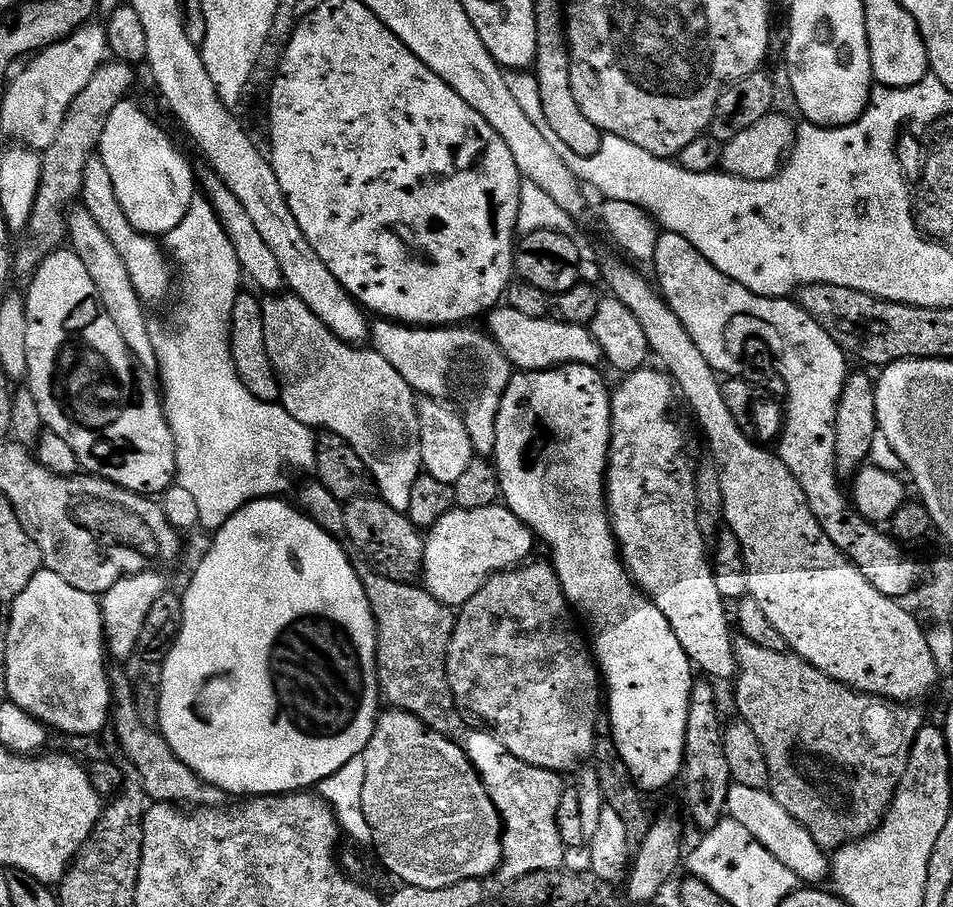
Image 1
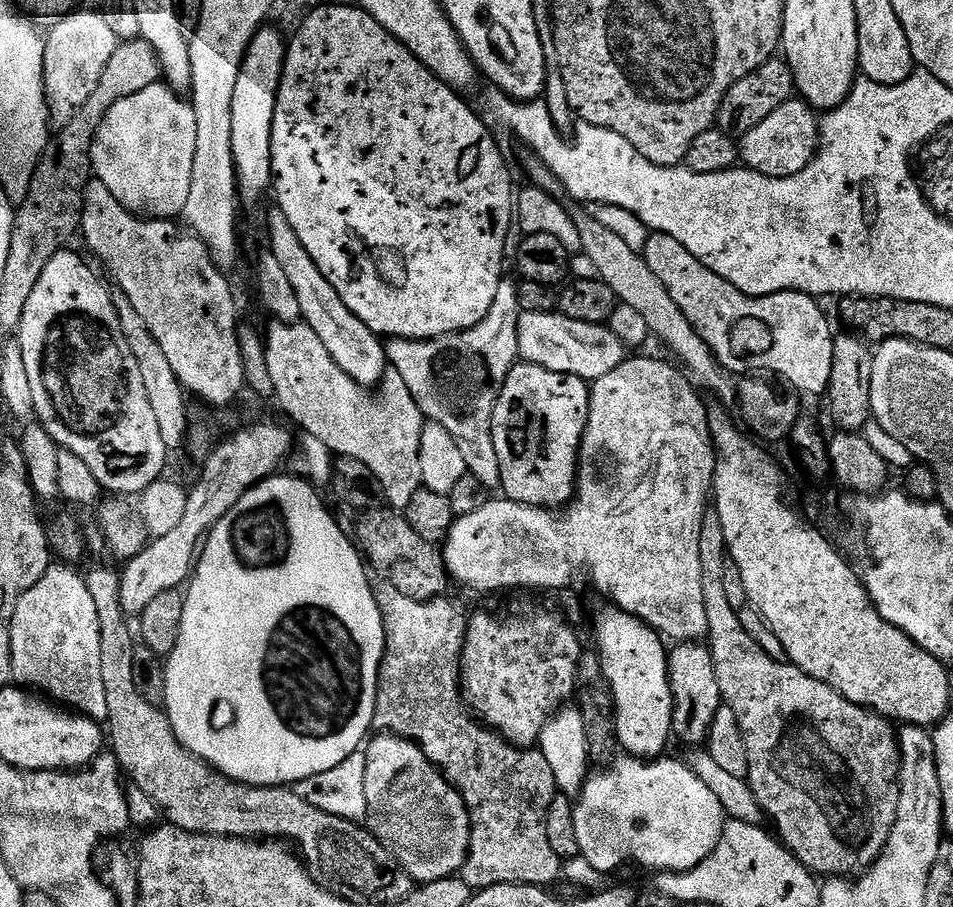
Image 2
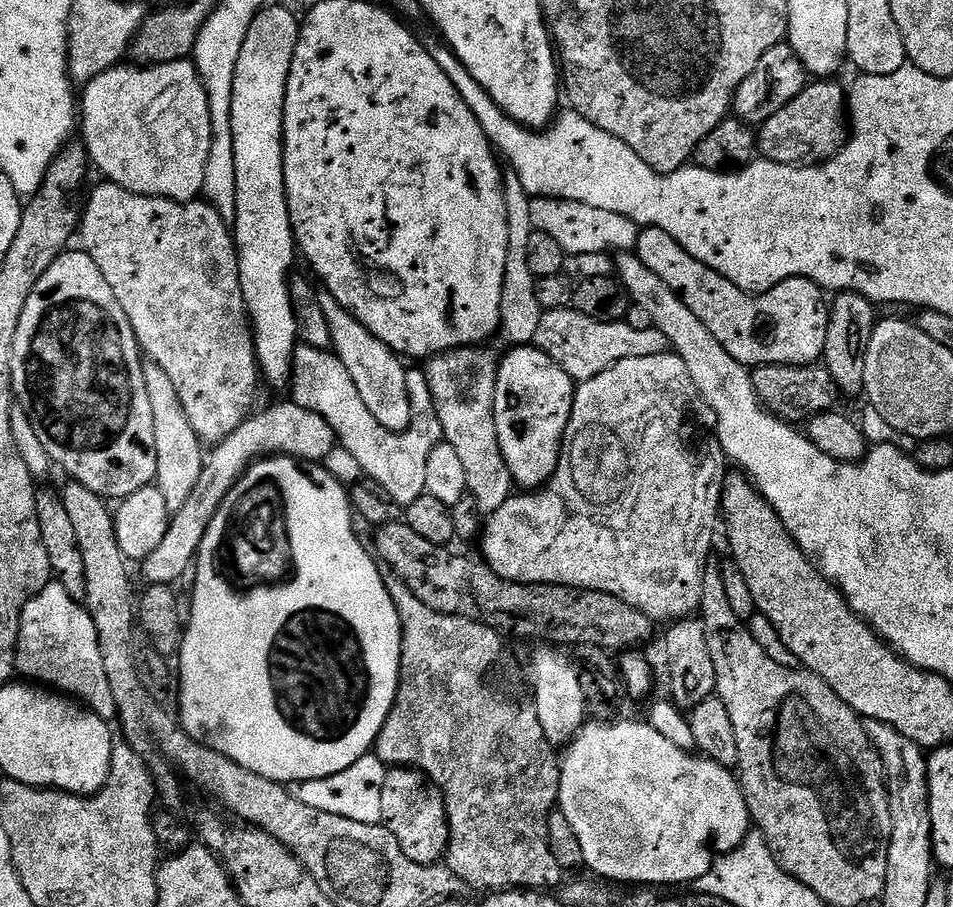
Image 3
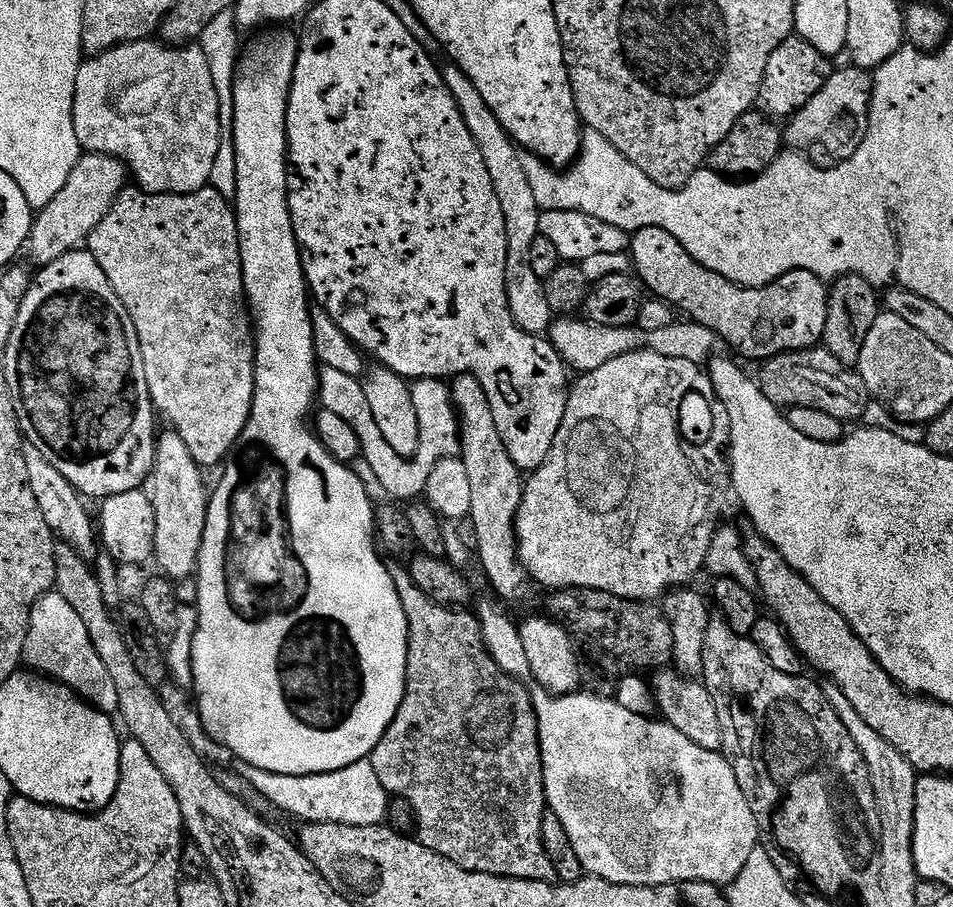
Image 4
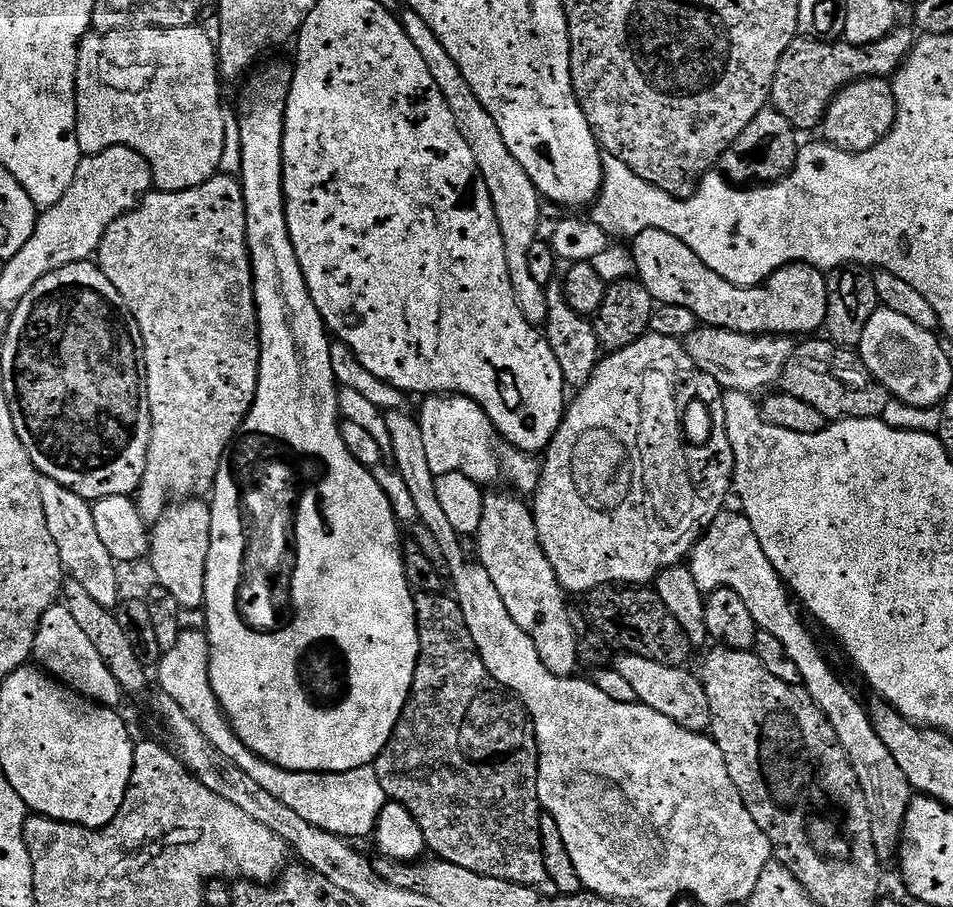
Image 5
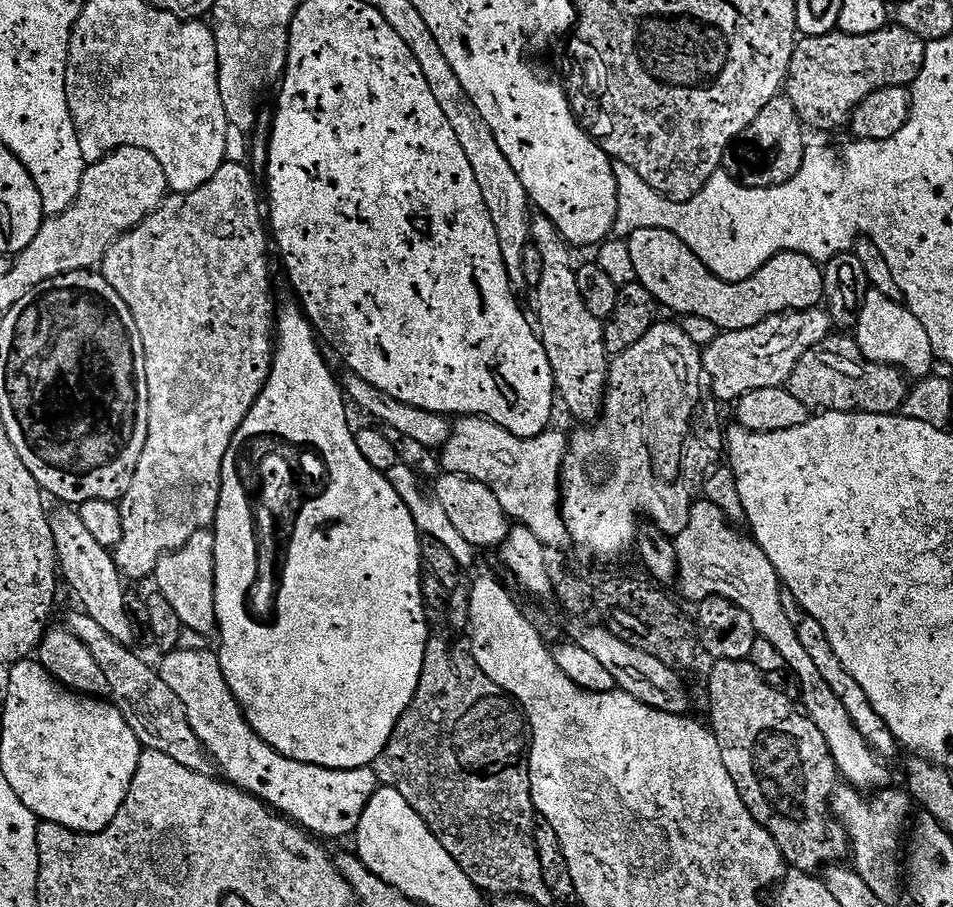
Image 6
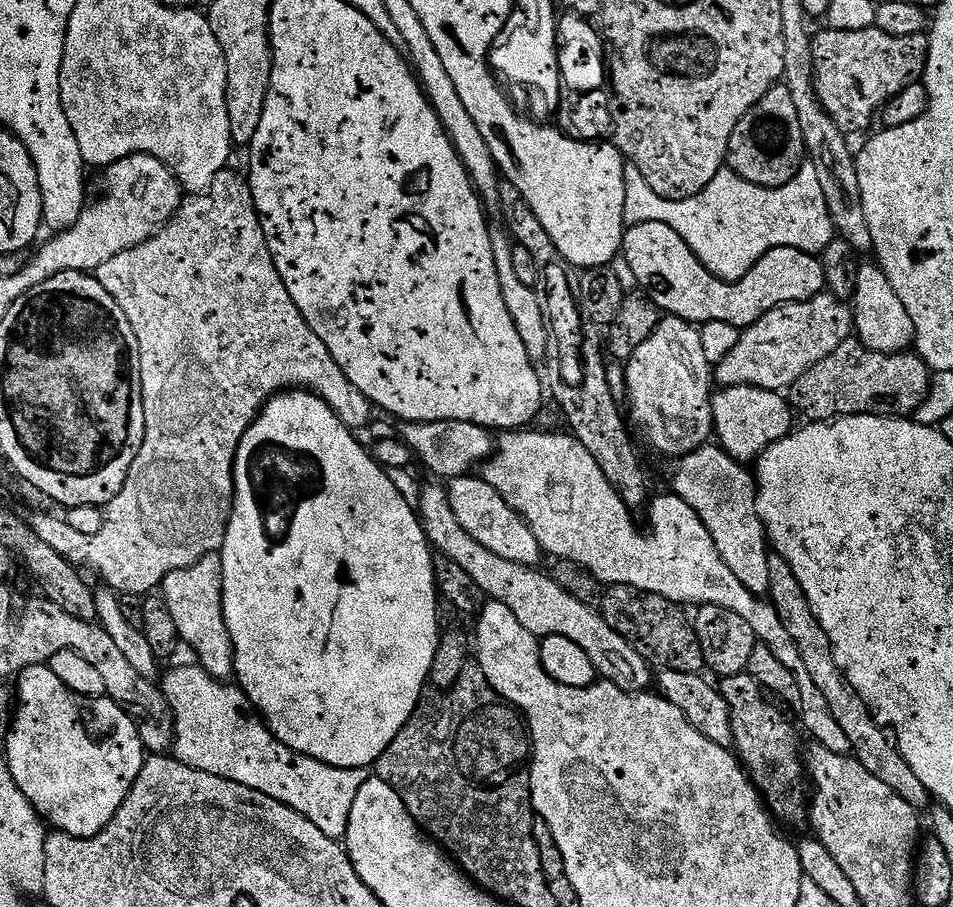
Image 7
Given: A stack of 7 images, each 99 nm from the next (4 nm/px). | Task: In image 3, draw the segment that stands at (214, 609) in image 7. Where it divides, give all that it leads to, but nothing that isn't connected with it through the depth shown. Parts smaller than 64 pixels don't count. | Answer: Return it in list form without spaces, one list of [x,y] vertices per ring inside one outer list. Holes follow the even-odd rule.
[[[145,359],[142,378],[146,378],[146,394],[150,397],[150,410],[154,413],[154,439],[158,446],[158,470],[154,484],[166,498],[166,506],[178,510],[186,506],[186,500],[194,494],[194,486],[198,486],[198,478],[202,478],[206,448],[198,434],[194,434],[194,426],[190,426],[190,418],[186,418],[186,410],[182,410],[182,398],[178,398],[178,390],[174,390],[174,382],[170,382],[166,370],[153,360]]]

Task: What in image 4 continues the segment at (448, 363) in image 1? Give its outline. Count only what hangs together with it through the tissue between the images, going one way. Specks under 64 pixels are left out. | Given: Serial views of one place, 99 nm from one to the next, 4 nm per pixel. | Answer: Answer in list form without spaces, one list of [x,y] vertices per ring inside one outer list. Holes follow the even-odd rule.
[[[448,62],[443,65],[444,81],[450,94],[456,100],[458,110],[478,146],[482,150],[482,158],[486,162],[486,170],[490,170],[490,178],[494,182],[494,194],[498,194],[498,202],[502,202],[502,218],[506,218],[506,290],[514,322],[531,336],[543,337],[554,323],[554,313],[550,310],[550,302],[546,302],[544,282],[530,270],[530,246],[534,246],[534,238],[541,236],[538,202],[534,202],[534,193],[530,190],[530,181],[526,178],[526,170],[522,170],[522,152],[510,137],[507,130],[498,122],[498,118],[482,102],[482,94],[466,78],[466,74],[456,64]],[[471,374],[451,381],[452,403],[462,421],[460,452],[470,478],[470,519],[478,533],[475,555],[484,567],[492,588],[504,600],[524,600],[528,596],[530,577],[516,555],[516,515],[524,497],[525,477],[520,467],[510,458],[504,440],[494,422],[494,410],[486,398],[486,390]]]

